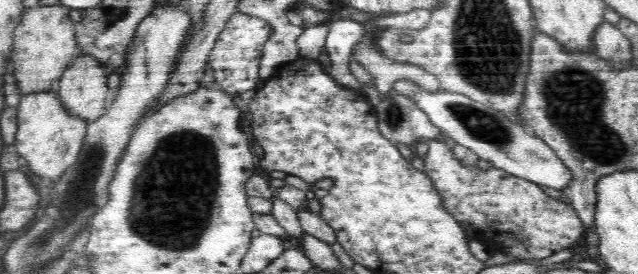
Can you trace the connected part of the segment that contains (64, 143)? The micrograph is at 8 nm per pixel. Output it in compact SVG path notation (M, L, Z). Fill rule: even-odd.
M55 89L24 95L18 105L17 153L23 157L26 167L43 181L56 181L78 160L89 124L80 117L71 115L62 105Z

